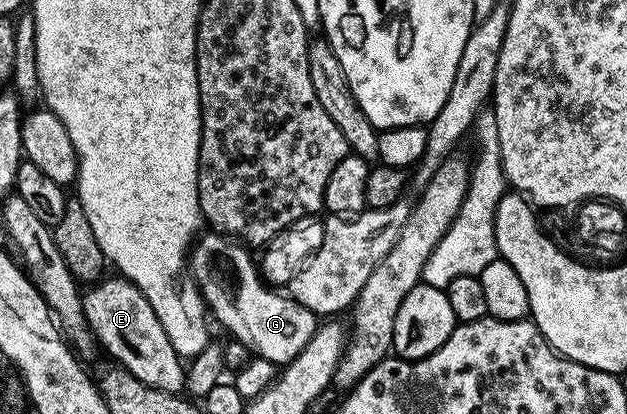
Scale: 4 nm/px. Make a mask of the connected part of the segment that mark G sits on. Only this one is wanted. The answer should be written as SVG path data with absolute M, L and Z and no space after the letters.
M206 231L189 250L188 269L213 320L215 317L233 340L243 341L251 354L264 358L275 367L284 367L308 347L320 321L291 296L267 284L249 252L251 250L237 240L217 231Z

